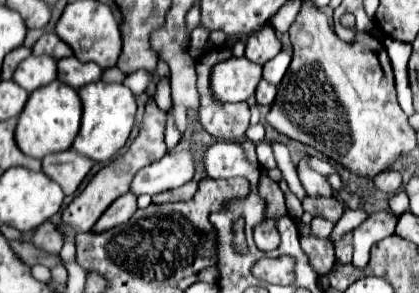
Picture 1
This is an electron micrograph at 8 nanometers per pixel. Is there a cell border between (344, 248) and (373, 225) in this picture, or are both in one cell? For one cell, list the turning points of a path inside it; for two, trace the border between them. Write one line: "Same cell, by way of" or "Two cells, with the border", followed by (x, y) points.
Two cells, with the border (350, 236), (352, 238), (352, 244), (354, 249), (352, 254), (352, 258), (354, 259), (353, 262)

